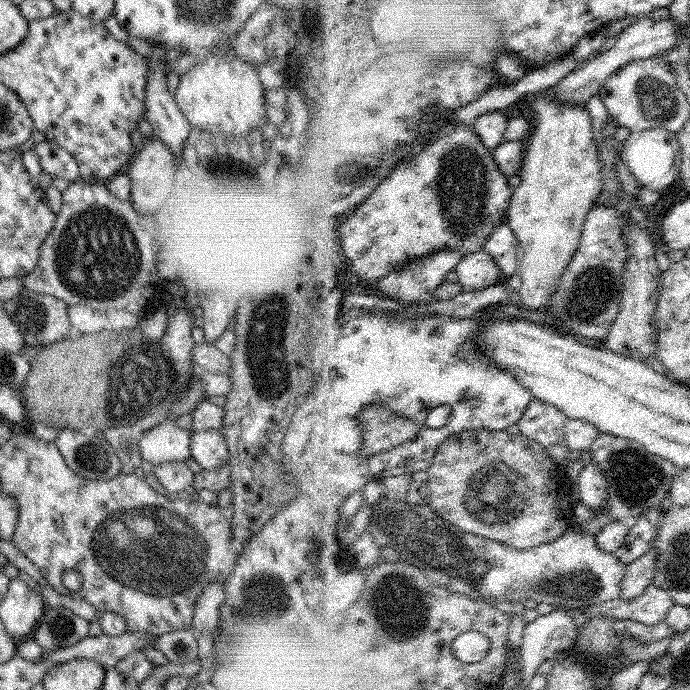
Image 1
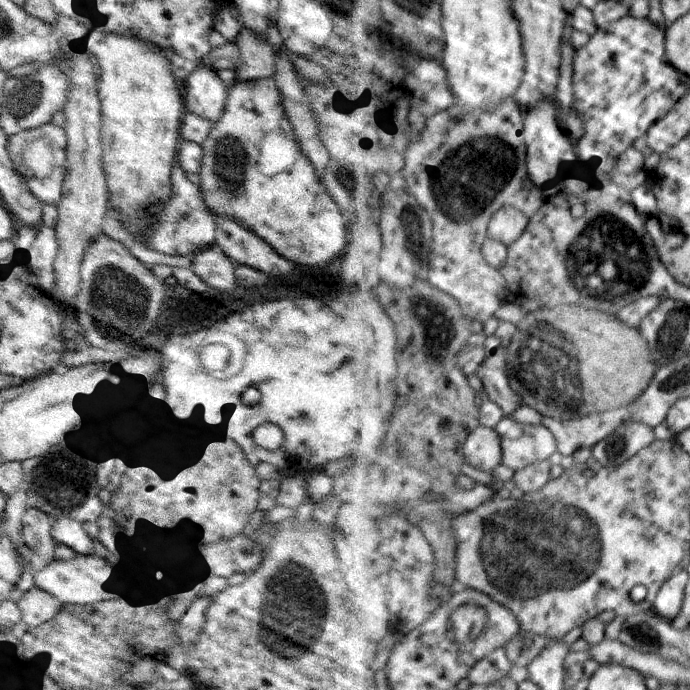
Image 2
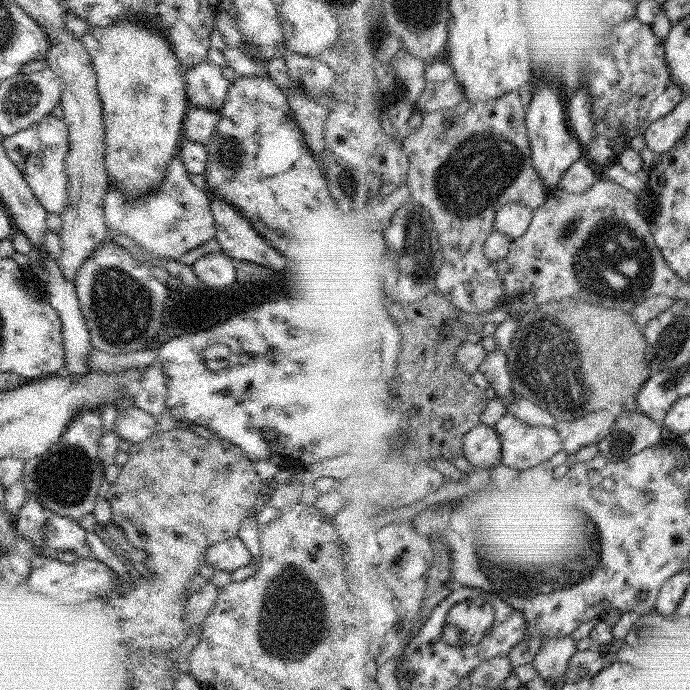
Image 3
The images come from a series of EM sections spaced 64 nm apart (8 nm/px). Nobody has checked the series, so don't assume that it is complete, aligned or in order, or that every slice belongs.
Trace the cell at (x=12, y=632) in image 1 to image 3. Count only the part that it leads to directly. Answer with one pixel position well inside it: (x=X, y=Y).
(x=670, y=593)

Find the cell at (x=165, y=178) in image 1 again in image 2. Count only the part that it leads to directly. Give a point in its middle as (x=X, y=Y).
(x=549, y=156)

